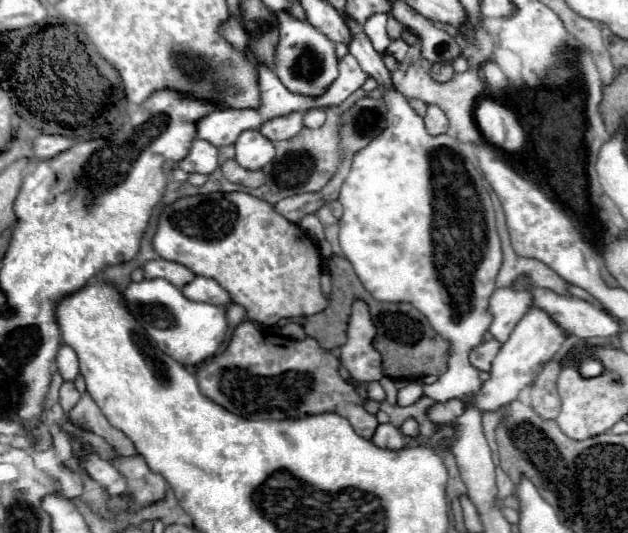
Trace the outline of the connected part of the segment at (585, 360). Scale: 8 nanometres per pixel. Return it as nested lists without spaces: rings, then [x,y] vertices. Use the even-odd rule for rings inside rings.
[[[582,356],[578,368],[580,368],[580,374],[584,378],[596,378],[596,376],[600,376],[604,372],[604,366],[592,356]]]

